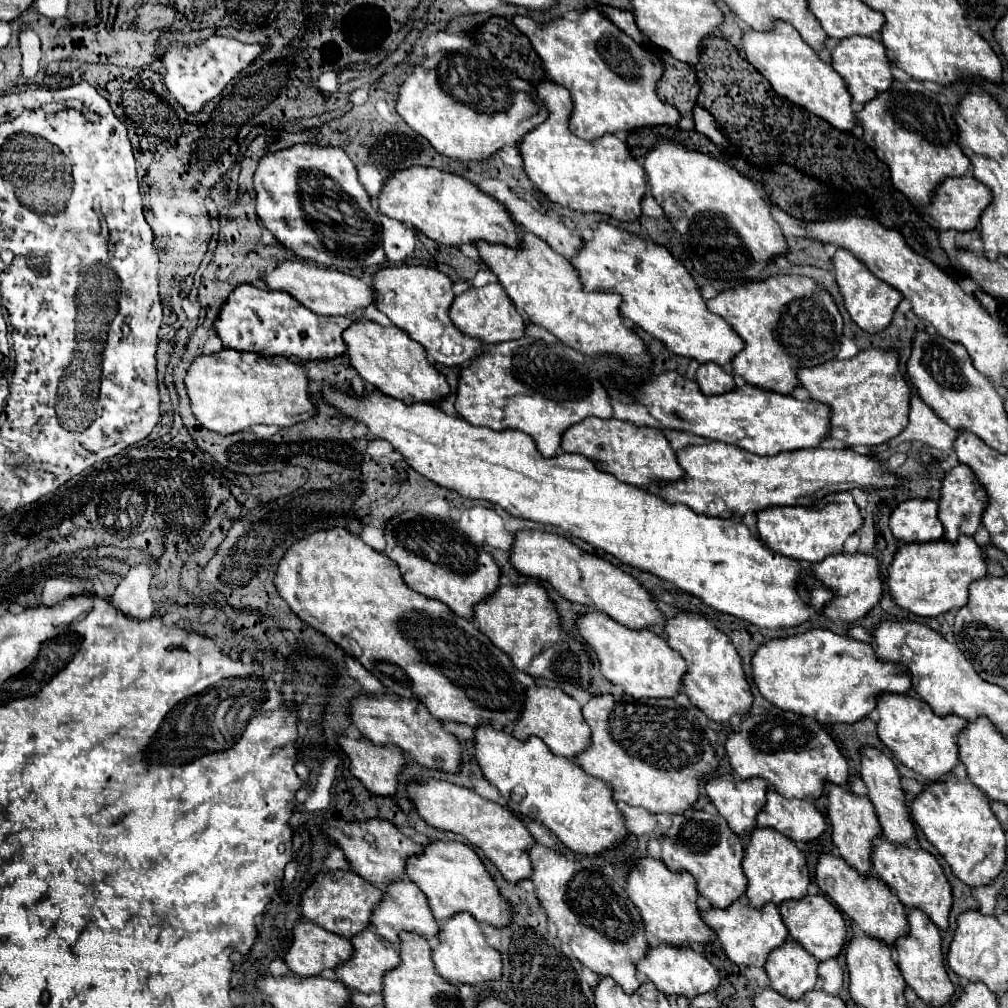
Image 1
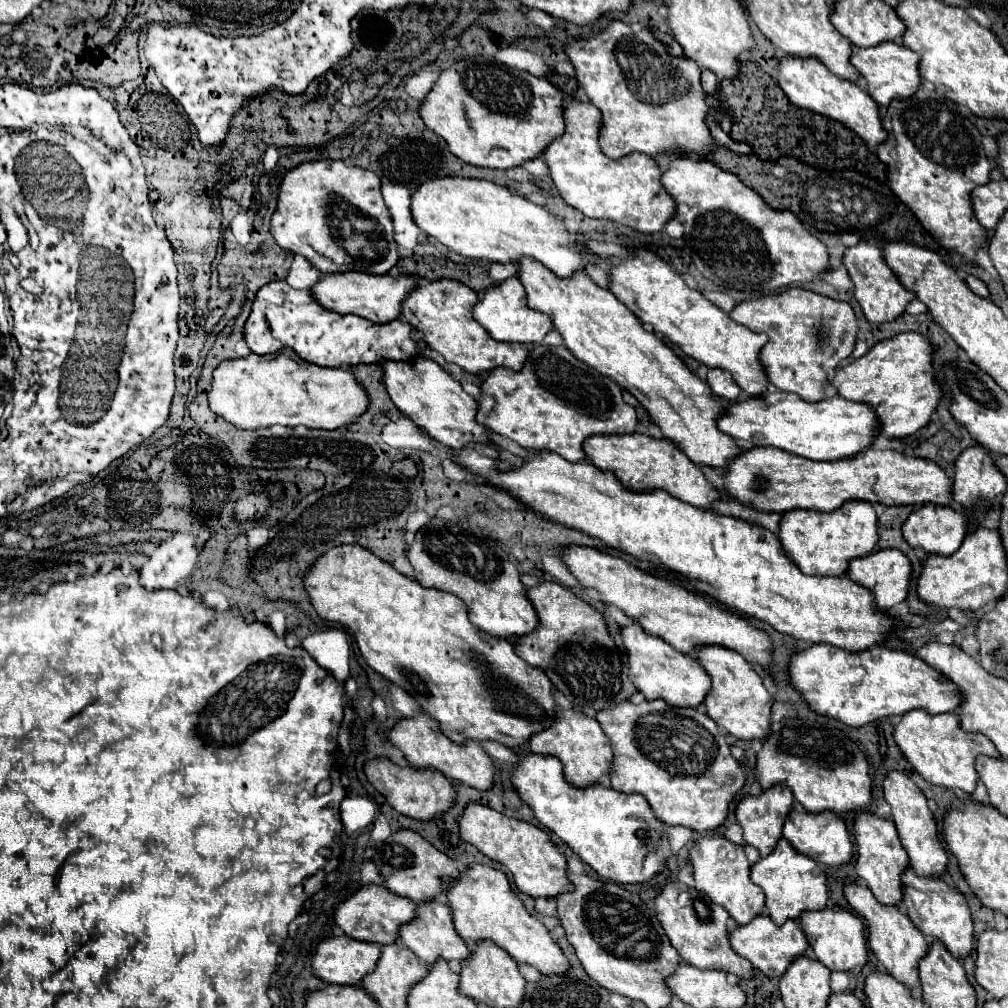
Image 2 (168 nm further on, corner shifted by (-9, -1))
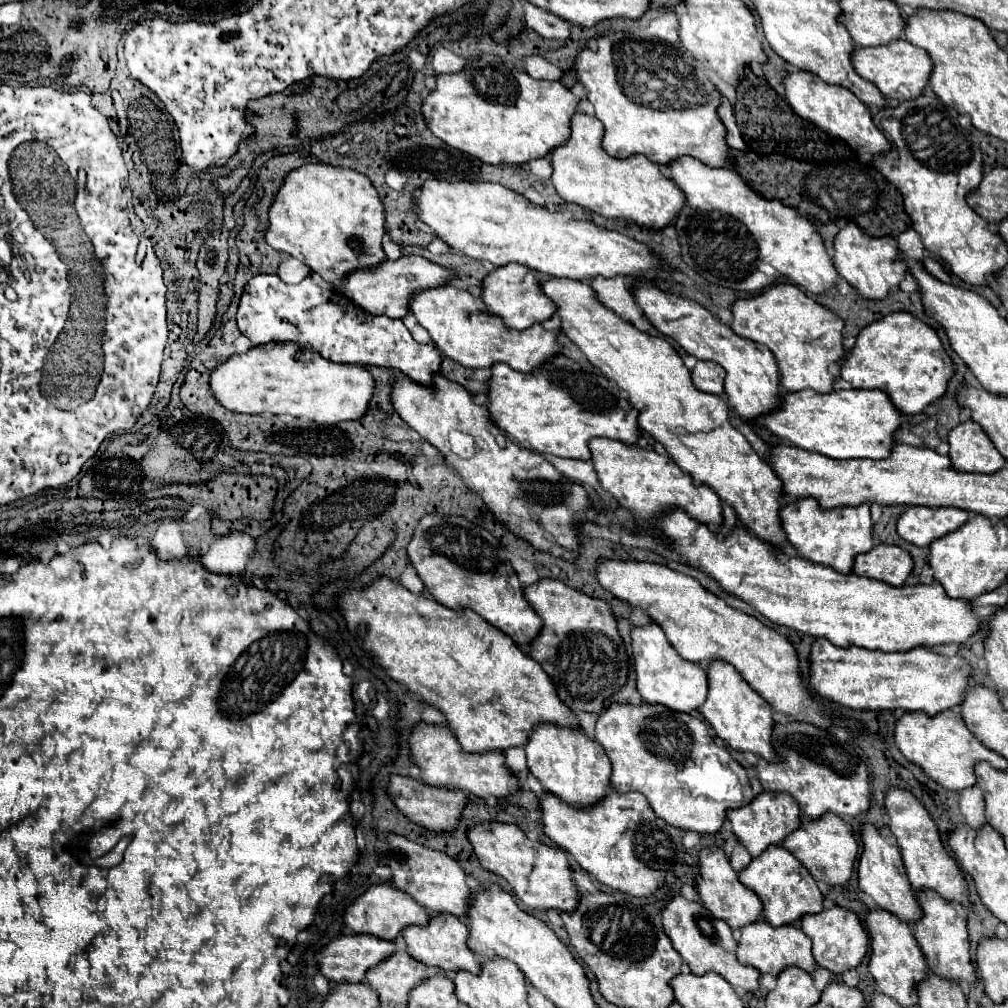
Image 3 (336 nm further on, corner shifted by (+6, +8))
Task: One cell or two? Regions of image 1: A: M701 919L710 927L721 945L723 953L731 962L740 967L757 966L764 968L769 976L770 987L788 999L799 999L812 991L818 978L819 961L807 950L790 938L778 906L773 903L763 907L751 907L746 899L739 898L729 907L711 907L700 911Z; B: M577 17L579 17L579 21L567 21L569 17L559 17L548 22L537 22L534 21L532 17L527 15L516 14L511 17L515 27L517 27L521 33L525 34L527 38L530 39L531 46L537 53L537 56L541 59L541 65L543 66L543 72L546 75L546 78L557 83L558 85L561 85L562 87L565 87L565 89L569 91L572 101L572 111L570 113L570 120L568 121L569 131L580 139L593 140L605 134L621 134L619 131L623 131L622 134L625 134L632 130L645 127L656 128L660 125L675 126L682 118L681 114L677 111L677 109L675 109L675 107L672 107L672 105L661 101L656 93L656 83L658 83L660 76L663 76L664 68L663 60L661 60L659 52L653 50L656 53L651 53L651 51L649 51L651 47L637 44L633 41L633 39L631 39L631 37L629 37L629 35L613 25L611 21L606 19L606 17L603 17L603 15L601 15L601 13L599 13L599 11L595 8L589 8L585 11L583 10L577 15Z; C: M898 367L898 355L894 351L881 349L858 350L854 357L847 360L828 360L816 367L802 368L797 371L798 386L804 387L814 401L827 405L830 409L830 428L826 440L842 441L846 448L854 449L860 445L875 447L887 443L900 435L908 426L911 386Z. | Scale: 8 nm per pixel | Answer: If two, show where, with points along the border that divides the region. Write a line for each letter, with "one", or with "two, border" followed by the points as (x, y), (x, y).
A: two, border (789, 938), (766, 957), (764, 967)
B: one
C: one

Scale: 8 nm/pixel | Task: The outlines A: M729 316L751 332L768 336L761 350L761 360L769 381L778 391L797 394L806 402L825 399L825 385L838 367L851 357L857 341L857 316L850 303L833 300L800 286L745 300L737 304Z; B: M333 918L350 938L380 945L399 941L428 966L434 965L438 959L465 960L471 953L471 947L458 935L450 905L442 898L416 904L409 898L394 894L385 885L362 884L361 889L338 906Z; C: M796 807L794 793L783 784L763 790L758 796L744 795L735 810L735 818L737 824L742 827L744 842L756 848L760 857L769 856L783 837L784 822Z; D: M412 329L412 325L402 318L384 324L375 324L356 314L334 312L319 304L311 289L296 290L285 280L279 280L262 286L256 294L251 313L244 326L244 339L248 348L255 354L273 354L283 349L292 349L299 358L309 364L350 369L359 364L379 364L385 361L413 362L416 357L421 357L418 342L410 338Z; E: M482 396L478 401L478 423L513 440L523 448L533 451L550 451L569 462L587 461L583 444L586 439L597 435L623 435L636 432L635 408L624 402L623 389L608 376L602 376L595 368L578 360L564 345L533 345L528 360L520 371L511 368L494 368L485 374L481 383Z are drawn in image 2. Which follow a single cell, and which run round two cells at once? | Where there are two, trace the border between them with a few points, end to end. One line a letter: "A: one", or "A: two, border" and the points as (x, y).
A: one
B: two, border (417, 904), (415, 918), (399, 929), (399, 940)
C: one
D: one
E: one

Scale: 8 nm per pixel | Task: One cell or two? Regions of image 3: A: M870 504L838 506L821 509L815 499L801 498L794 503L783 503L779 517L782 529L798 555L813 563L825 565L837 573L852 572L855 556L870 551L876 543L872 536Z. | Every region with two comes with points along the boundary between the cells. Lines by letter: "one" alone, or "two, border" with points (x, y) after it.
A: one

